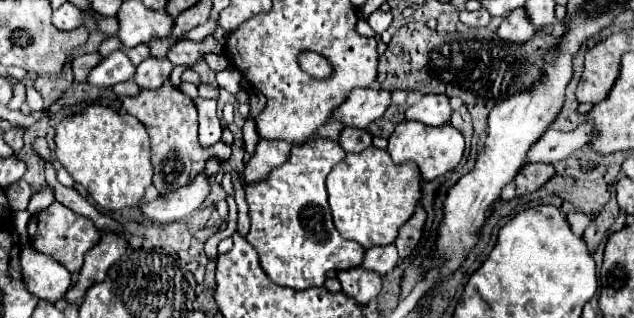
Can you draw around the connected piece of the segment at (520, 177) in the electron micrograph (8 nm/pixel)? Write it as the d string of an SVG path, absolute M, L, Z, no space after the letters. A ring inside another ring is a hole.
M528 163L524 165L524 169L520 169L520 173L516 175L514 183L516 183L516 195L528 195L538 191L546 181L550 181L554 175L554 167L552 165L542 165L542 163Z

